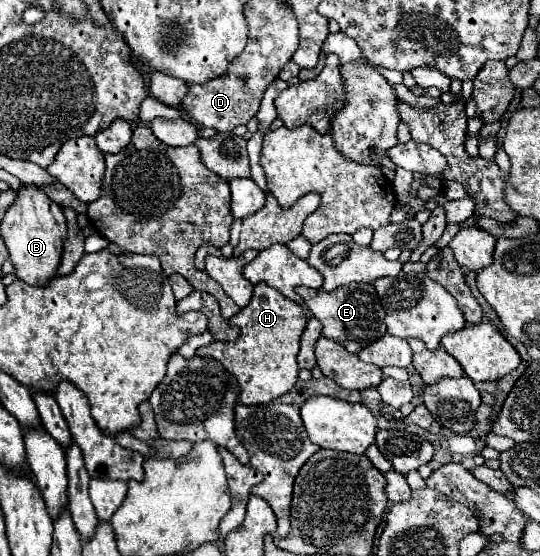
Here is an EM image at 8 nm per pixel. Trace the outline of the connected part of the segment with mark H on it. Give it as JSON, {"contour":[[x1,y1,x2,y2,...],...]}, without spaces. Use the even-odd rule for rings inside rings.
{"contour":[[257,284,247,308,241,308,229,324,241,330,239,338,233,342,213,340,211,344,199,348,199,354,219,360,231,374,237,376,241,386,239,402,267,404,289,392,297,382,299,340,307,324,303,306,285,298,281,292,275,292,275,288,267,284]]}

